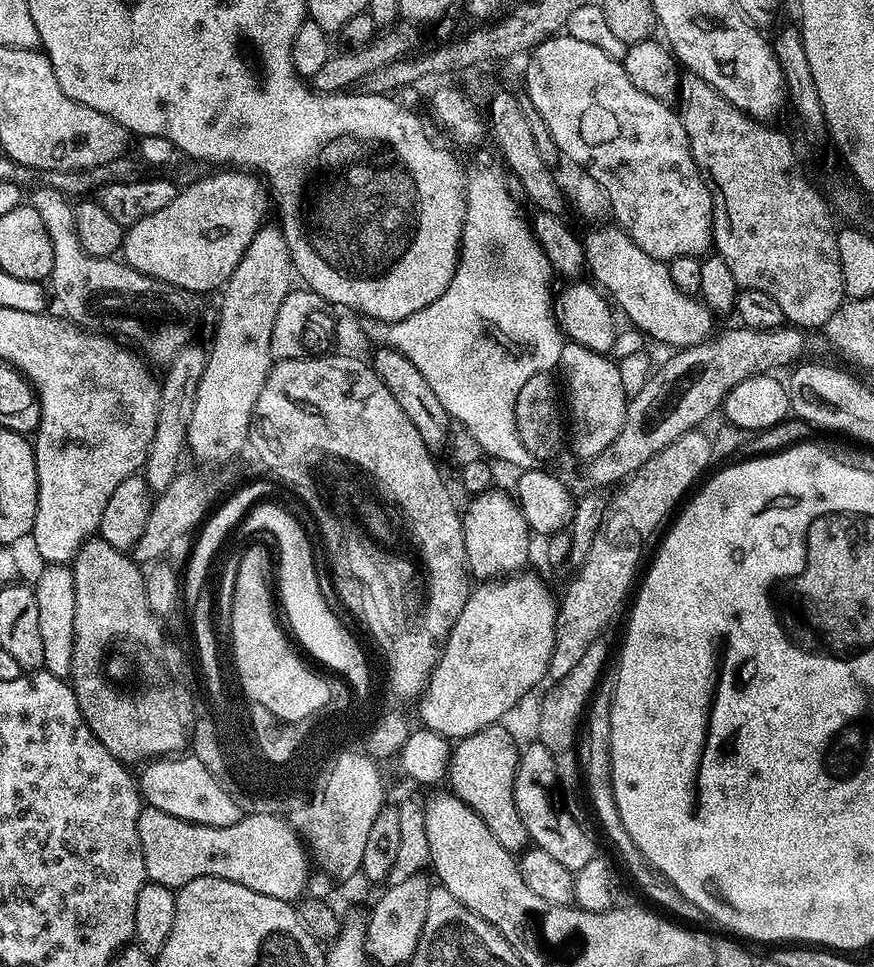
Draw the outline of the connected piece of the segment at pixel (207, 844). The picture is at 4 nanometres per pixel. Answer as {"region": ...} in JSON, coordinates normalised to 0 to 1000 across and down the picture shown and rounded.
{"region":[[[161,835],[156,851],[158,871],[165,888],[166,907],[175,914],[184,914],[191,918],[204,920],[213,916],[213,912],[222,912],[222,908],[259,908],[263,912],[272,912],[272,916],[281,916],[295,925],[304,925],[309,929],[318,929],[331,933],[349,926],[348,917],[355,910],[355,895],[350,888],[349,878],[341,870],[331,865],[330,858],[314,848],[289,847],[285,842],[276,843],[272,850],[263,854],[246,856],[235,852],[220,852],[208,846],[199,846],[180,836]]]}

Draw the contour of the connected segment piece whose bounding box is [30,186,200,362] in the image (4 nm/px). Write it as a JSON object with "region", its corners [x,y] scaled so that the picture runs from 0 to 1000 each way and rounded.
{"region":[[[41,192],[35,195],[37,204],[34,204],[34,210],[39,217],[43,217],[43,222],[48,224],[48,231],[53,233],[53,242],[57,242],[57,254],[62,254],[62,275],[59,276],[59,284],[57,286],[57,302],[62,307],[63,313],[64,310],[69,313],[69,319],[74,328],[81,334],[97,340],[104,341],[111,345],[127,345],[133,350],[141,350],[143,353],[150,354],[166,369],[173,370],[175,368],[178,372],[184,372],[184,374],[191,374],[197,371],[197,369],[204,366],[204,362],[208,361],[214,357],[220,351],[220,342],[224,339],[224,330],[229,327],[229,314],[223,305],[217,302],[212,302],[209,298],[201,298],[198,294],[191,294],[184,290],[177,290],[172,287],[165,281],[159,281],[153,279],[146,274],[141,268],[137,267],[125,267],[121,265],[104,265],[98,259],[94,259],[94,250],[89,250],[89,238],[85,234],[85,225],[87,220],[85,218],[84,212],[80,210],[79,204],[73,202],[72,199],[69,199],[66,195],[59,195],[54,193]]]}

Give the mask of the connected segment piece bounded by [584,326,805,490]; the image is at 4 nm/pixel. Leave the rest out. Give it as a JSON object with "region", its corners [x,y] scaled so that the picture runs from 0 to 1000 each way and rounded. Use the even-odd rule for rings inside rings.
{"region":[[[842,337],[822,343],[800,356],[770,363],[767,372],[745,386],[730,410],[720,413],[707,453],[703,453],[689,469],[675,473],[677,480],[668,494],[670,498],[682,501],[686,507],[695,507],[699,501],[712,502],[731,484],[739,482],[753,465],[762,465],[767,457],[800,444],[801,437],[812,433],[818,426],[820,429],[831,407],[835,407],[844,395],[854,395],[859,389],[887,386],[887,381],[900,382],[916,371],[920,362],[921,344],[910,337],[886,340]]]}

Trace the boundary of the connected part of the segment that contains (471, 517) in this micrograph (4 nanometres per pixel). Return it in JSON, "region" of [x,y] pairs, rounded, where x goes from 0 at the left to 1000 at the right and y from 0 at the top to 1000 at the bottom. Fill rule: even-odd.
{"region":[[[559,507],[546,509],[529,529],[535,586],[545,598],[568,598],[578,589],[595,589],[604,579],[606,547],[595,522],[585,512]],[[576,587],[581,587],[577,588]],[[573,590],[573,592],[572,592]]]}

